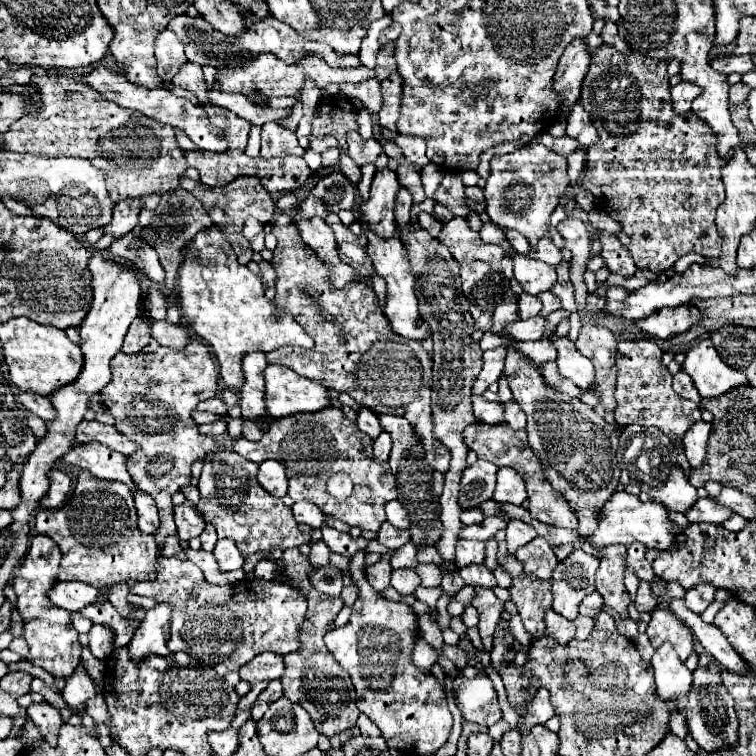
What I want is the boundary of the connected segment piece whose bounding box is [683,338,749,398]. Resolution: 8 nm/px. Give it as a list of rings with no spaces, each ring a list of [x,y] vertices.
[[[703,340],[693,346],[683,362],[683,370],[693,378],[699,394],[703,398],[719,398],[727,394],[727,390],[739,388],[749,384],[747,376],[731,366],[727,366],[717,350],[713,348],[711,340]]]

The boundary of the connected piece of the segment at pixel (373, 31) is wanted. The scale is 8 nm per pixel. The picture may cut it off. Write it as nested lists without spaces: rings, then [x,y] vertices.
[[[385,14],[383,18],[375,20],[375,22],[369,26],[369,30],[367,30],[365,38],[363,38],[363,44],[361,44],[361,60],[363,60],[363,64],[365,64],[367,68],[373,68],[373,66],[375,66],[375,58],[377,58],[377,52],[379,52],[379,34],[381,34],[381,30],[387,28],[389,24],[391,24],[391,16]]]

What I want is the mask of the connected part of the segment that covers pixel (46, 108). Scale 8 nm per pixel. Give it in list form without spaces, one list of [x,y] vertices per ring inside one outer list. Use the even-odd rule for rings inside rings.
[[[39,78],[39,90],[43,98],[43,110],[37,114],[27,114],[21,120],[17,120],[9,132],[3,134],[3,148],[11,152],[31,152],[31,154],[43,154],[43,156],[79,156],[91,160],[91,164],[99,170],[107,172],[107,186],[111,190],[111,200],[121,202],[127,198],[141,198],[151,194],[165,194],[169,190],[175,190],[179,186],[179,176],[187,170],[187,162],[183,158],[183,150],[179,148],[175,140],[175,132],[169,126],[161,126],[159,122],[139,114],[131,112],[127,108],[121,108],[109,100],[103,100],[103,96],[89,86],[75,84],[69,78]]]

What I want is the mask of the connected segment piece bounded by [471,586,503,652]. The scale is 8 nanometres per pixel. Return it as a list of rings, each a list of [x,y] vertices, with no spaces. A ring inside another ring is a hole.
[[[475,586],[475,598],[471,602],[471,606],[477,608],[479,612],[479,636],[483,642],[483,650],[491,652],[493,650],[493,638],[495,638],[495,628],[501,622],[501,614],[503,614],[503,602],[493,594],[493,590]]]

